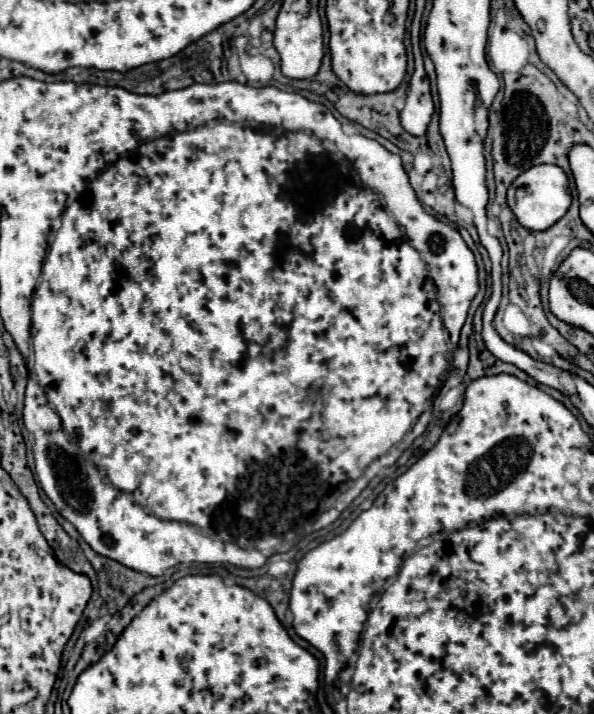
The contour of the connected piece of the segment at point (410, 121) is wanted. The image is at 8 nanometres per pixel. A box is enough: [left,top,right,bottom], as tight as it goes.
[401,30,435,136]

